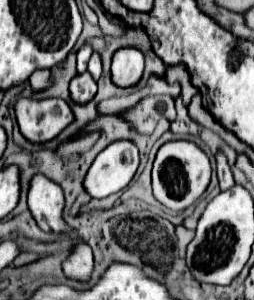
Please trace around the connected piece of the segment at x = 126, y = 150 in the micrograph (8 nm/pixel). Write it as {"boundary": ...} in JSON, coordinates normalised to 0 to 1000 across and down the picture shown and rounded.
{"boundary":[[[465,467],[417,487],[370,533],[339,580],[331,627],[362,660],[417,660],[465,633],[488,633],[551,547],[543,493],[512,467]]]}

